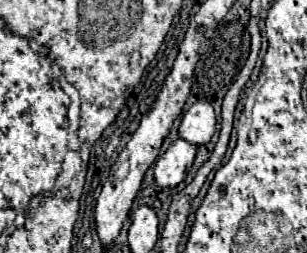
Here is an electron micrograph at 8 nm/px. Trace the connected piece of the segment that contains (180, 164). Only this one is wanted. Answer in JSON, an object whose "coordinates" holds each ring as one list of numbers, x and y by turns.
{"coordinates":[[178,138,172,146,158,156,154,166,154,182,160,188,176,188,184,178,188,168,192,166,196,156,196,146]]}

